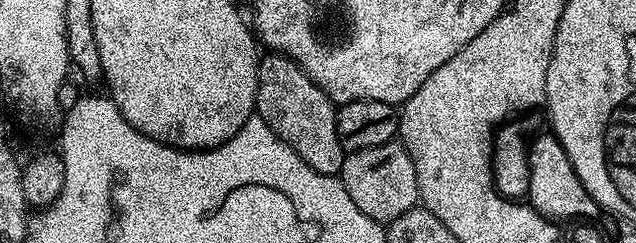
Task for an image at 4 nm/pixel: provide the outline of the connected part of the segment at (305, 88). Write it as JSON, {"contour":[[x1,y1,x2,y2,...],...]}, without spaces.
{"contour":[[265,55,260,57,257,66,256,115,261,116,277,137,311,166,311,170,337,176,347,155,337,133,338,105,290,56]]}

